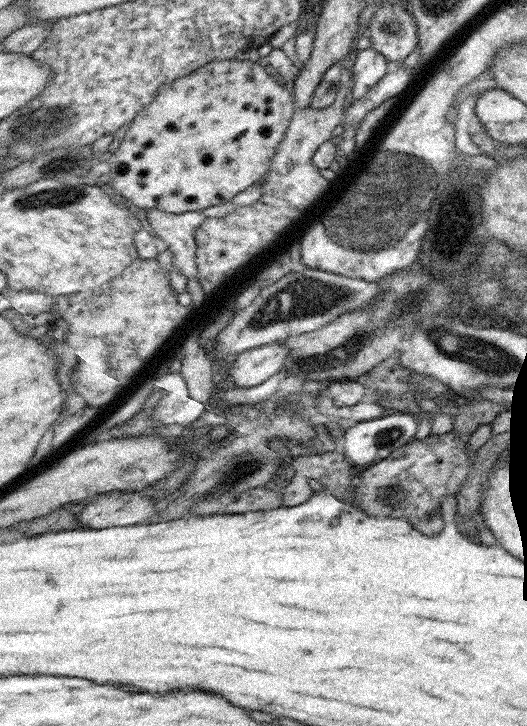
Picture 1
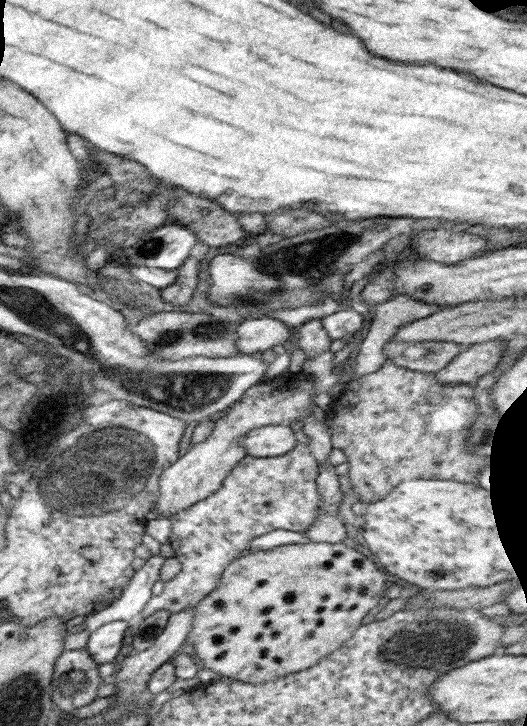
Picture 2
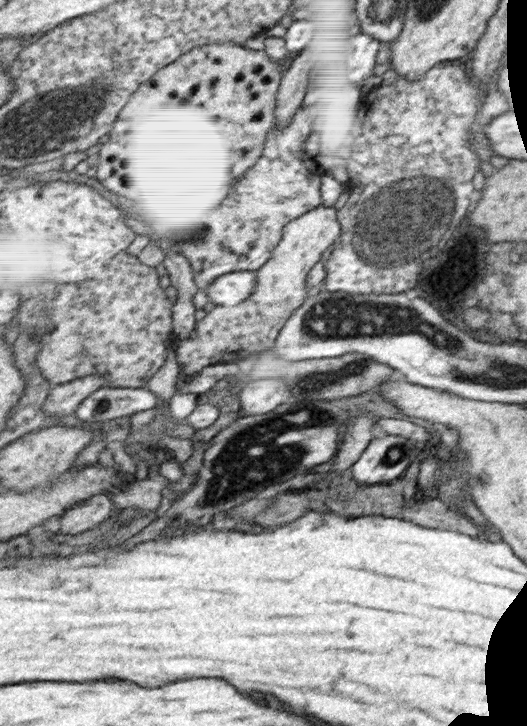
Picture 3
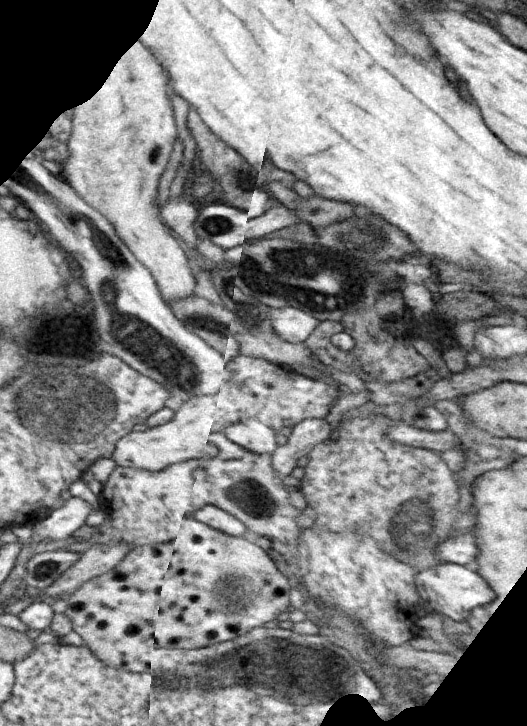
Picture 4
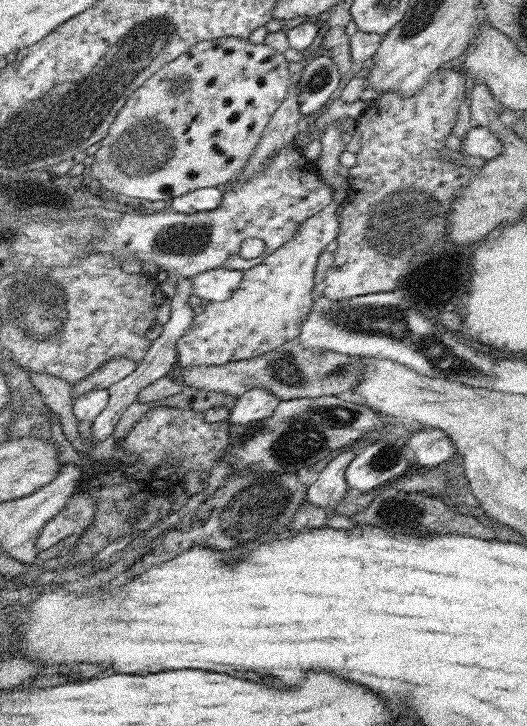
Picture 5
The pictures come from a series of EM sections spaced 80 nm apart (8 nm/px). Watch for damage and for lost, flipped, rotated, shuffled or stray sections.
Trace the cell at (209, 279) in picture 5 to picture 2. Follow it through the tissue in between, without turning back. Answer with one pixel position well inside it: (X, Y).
(271, 439)

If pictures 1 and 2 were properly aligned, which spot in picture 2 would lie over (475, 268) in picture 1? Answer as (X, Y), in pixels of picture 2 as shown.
(23, 392)

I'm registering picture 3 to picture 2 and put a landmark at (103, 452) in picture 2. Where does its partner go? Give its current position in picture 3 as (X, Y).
(402, 242)

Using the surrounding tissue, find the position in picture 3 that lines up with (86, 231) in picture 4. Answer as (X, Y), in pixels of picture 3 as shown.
(490, 374)

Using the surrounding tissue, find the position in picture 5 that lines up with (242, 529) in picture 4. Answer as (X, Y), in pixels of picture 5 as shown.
(176, 205)

